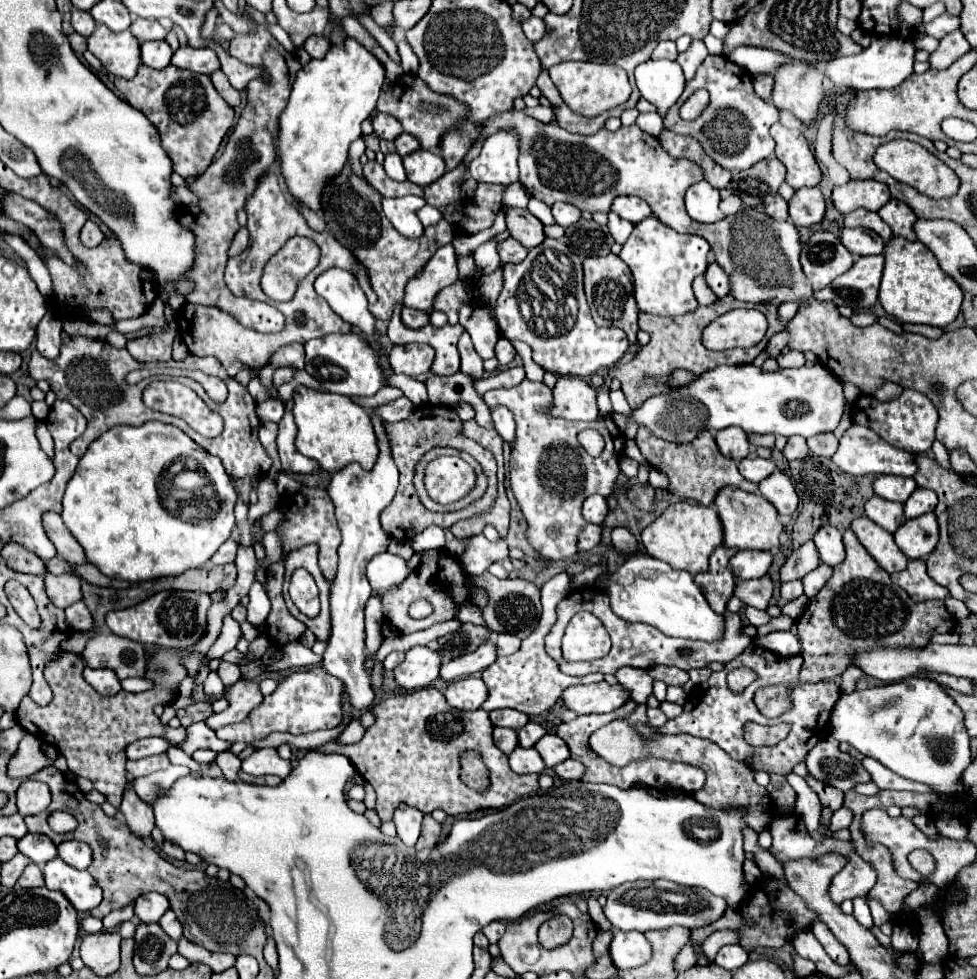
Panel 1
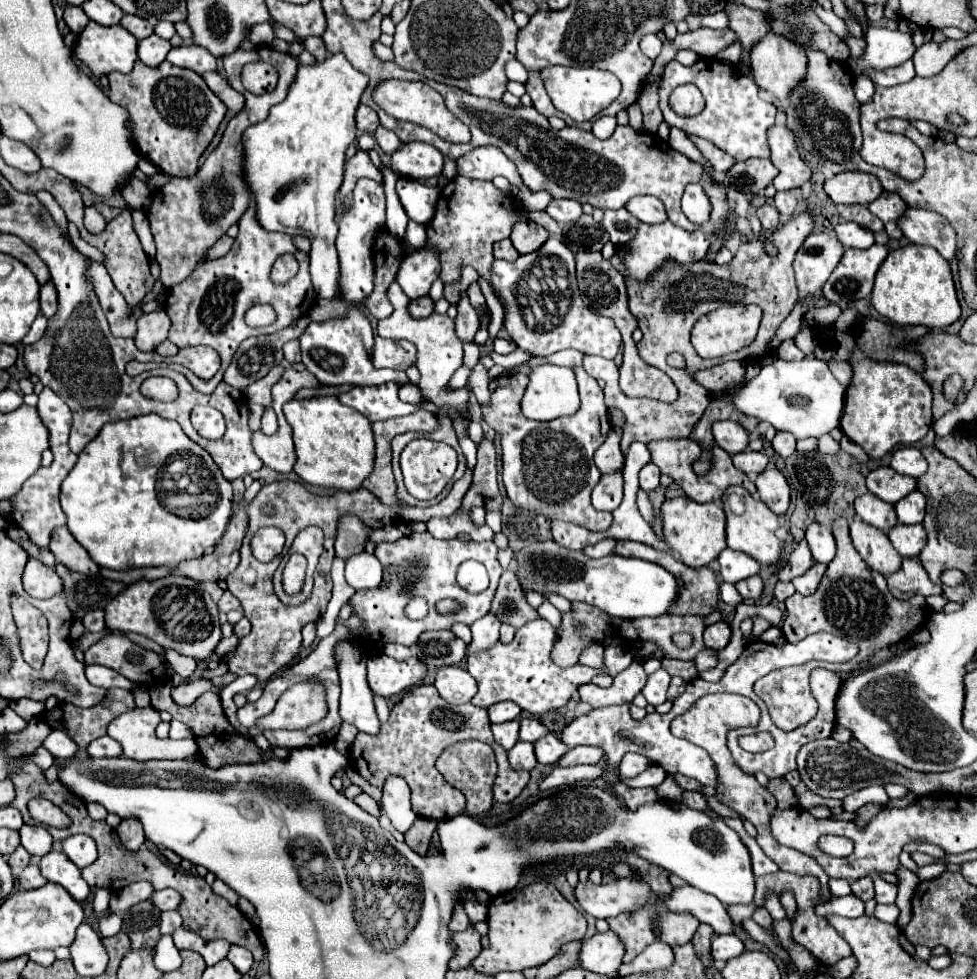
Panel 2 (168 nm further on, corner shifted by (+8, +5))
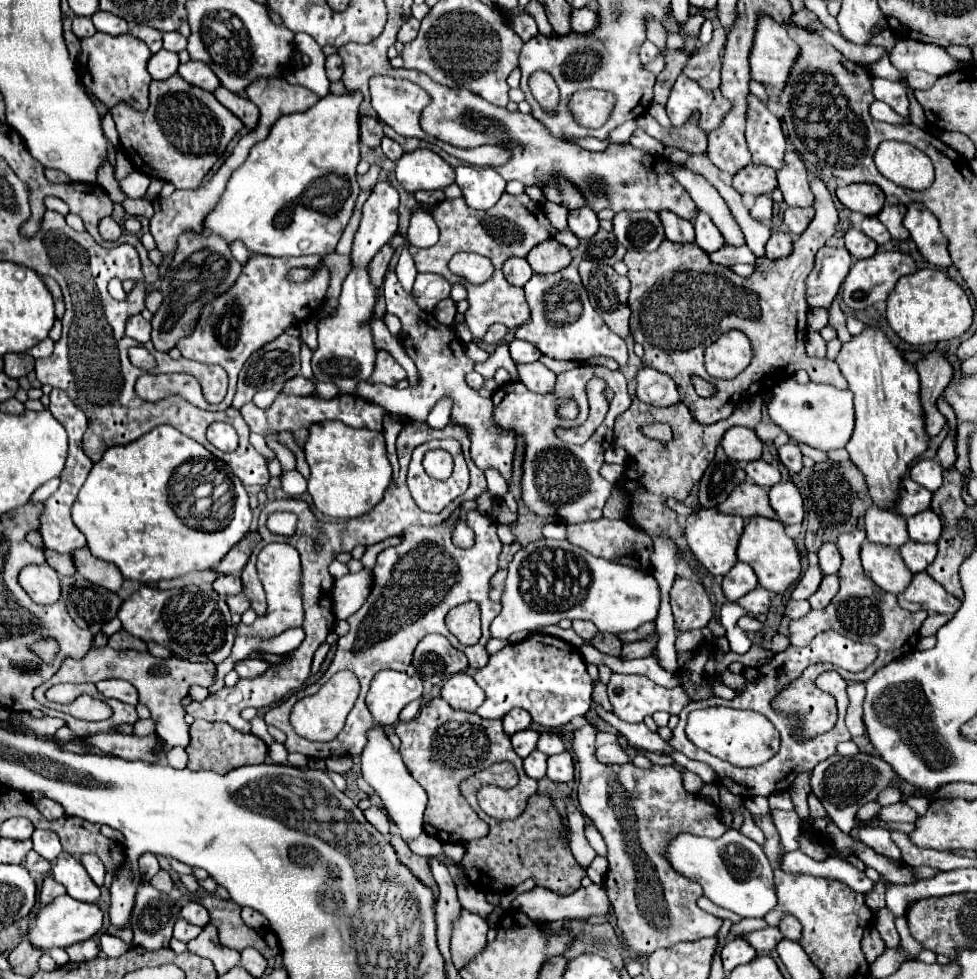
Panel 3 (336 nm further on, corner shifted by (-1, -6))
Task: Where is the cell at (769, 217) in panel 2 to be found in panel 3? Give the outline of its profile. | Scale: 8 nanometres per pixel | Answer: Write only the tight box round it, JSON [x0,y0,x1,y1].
[766,232,792,260]

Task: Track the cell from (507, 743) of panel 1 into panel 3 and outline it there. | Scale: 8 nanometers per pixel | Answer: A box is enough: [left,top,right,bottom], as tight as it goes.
[512,730,540,758]

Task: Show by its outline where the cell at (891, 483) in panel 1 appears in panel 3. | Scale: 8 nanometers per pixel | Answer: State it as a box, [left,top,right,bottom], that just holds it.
[896,476,932,518]

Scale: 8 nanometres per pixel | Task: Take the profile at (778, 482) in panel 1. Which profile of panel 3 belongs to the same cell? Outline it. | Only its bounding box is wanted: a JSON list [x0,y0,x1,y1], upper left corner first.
[770,480,804,524]

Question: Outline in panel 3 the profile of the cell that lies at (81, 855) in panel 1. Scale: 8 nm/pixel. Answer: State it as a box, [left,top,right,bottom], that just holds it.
[80,854,106,886]

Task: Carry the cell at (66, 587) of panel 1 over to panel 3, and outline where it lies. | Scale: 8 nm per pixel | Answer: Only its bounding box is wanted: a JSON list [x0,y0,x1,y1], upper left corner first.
[20,564,60,604]

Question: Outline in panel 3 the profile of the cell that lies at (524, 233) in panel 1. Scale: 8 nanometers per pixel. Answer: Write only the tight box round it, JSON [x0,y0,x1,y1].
[528,240,572,274]

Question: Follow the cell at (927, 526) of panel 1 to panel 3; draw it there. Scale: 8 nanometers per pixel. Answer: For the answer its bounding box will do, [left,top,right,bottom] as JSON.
[900,542,936,574]

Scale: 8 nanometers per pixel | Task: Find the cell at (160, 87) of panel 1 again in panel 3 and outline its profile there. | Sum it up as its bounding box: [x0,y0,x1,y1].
[110,74,242,190]

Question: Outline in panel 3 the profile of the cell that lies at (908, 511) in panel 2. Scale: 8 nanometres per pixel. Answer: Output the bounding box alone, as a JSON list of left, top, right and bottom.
[908,510,942,544]

